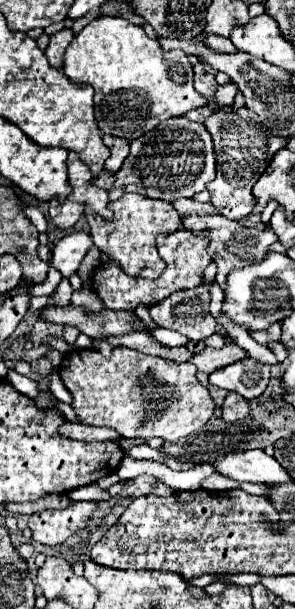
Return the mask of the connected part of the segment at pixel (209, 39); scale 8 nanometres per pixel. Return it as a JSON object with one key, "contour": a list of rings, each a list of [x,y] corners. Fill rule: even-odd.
{"contour":[[[206,36],[204,38],[204,42],[208,44],[208,46],[212,46],[214,50],[220,50],[220,52],[236,52],[236,48],[234,48],[234,44],[228,40],[228,38],[216,38],[216,36]]]}

